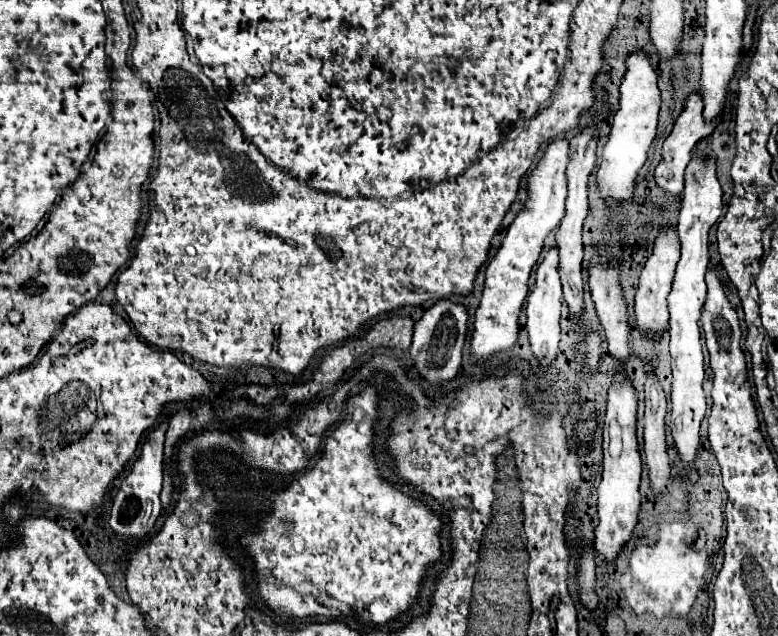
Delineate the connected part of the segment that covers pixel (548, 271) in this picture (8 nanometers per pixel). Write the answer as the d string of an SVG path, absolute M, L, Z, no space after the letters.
M548 249L542 263L536 269L536 287L528 297L526 305L526 329L530 333L530 347L536 361L542 367L550 367L552 361L558 357L558 341L560 341L560 309L562 309L562 283L558 275L558 251Z

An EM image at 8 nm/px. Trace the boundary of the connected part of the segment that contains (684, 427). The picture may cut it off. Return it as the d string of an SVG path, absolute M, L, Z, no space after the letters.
M712 135L700 139L696 145L696 153L704 153L704 157L692 157L692 161L686 167L684 175L684 191L682 191L682 207L680 207L680 219L678 219L678 239L682 245L682 257L676 267L676 277L672 285L672 293L668 295L668 307L670 307L670 355L672 355L672 391L670 391L670 429L672 439L676 445L676 451L680 455L680 465L684 469L690 469L694 465L694 459L698 455L700 447L700 423L706 413L706 397L702 391L704 381L704 355L700 345L700 313L706 299L706 283L704 275L708 269L708 231L722 215L722 187L716 177L716 161L710 147Z

